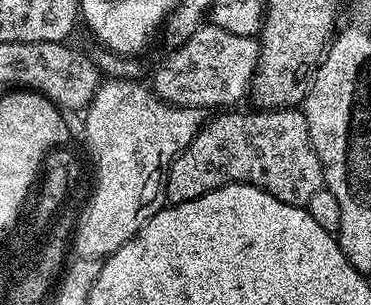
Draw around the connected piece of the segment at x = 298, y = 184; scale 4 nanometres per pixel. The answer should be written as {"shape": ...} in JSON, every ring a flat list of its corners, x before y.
{"shape":[[296,107,232,112,236,111,220,111,213,121,205,120,198,135,176,155,164,179,165,198,181,205,223,185,253,185,282,203,307,206,310,195,325,188,325,183,303,112]]}

